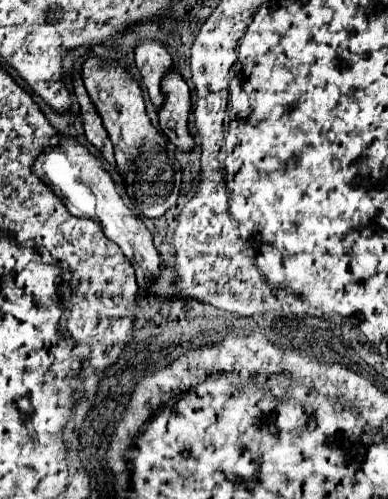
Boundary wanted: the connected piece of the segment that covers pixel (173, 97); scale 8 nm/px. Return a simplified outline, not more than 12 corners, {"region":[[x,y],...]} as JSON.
{"region":[[175,67],[163,75],[159,125],[175,147],[191,151],[191,93]]}

